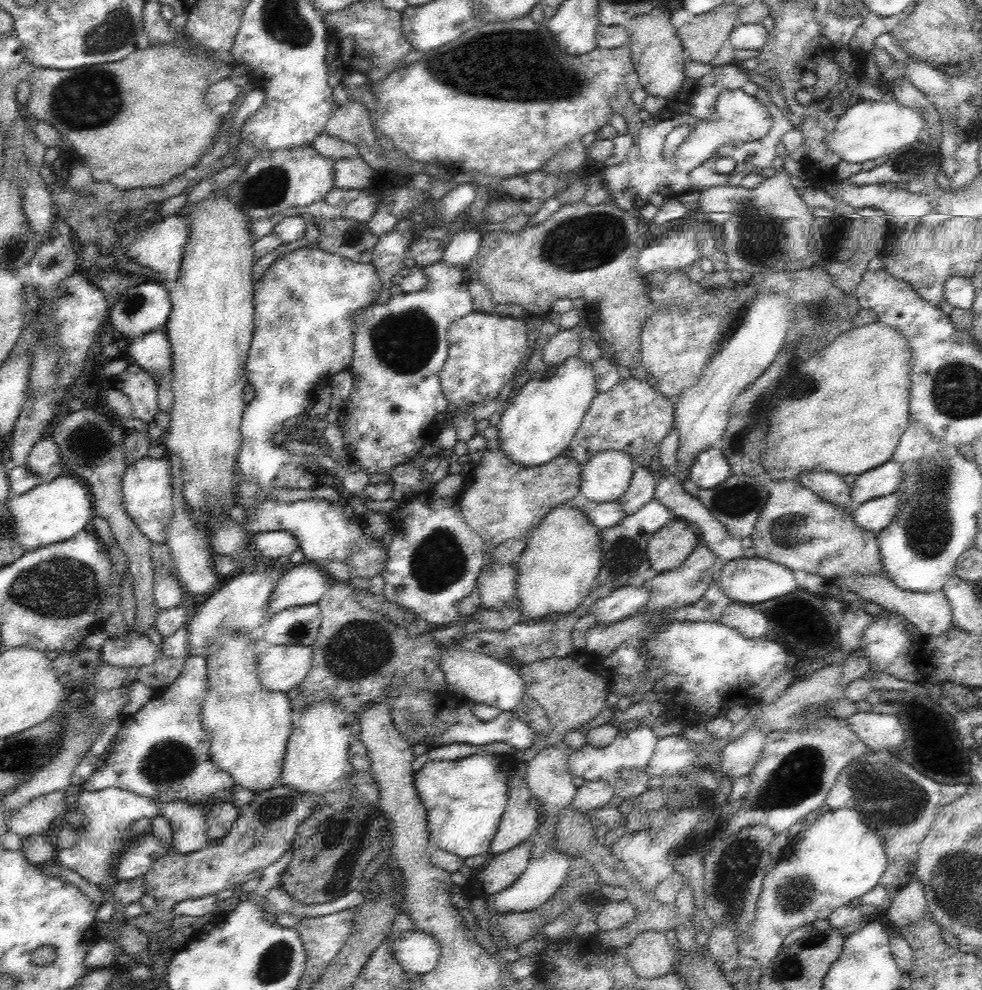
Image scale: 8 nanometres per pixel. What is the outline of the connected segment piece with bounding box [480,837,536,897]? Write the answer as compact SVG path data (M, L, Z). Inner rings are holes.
M531 837L524 844L508 852L494 855L490 864L480 872L480 882L484 892L488 892L492 897L512 886L530 864L535 842Z

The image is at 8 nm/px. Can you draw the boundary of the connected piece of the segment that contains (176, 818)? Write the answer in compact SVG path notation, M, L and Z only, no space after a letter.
M174 801L171 803L164 803L161 806L160 815L164 816L164 818L170 822L174 838L172 848L176 851L184 853L196 852L209 844L205 808L191 803L190 801Z

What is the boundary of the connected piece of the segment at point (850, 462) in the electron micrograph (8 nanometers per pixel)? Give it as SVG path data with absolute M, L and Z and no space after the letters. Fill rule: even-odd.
M877 321L871 324L863 325L860 328L852 327L850 330L843 332L837 336L830 344L817 351L813 356L804 362L796 374L792 378L784 380L784 388L780 392L780 396L776 398L776 408L772 410L772 422L769 427L769 432L764 438L762 444L762 465L764 465L764 475L767 481L773 483L778 480L785 480L784 477L788 472L793 472L797 477L804 473L814 471L826 471L837 475L846 476L846 474L862 474L871 468L876 468L889 460L892 460L894 451L898 446L900 437L906 431L909 424L908 410L908 394L911 388L911 352L909 351L908 341L906 337L900 334L900 331L882 324Z

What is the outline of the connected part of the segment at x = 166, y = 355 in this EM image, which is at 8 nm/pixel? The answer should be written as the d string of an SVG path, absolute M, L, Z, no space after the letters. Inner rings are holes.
M155 330L135 336L128 345L128 354L138 368L152 374L158 383L169 382L172 376L172 346L164 330Z

